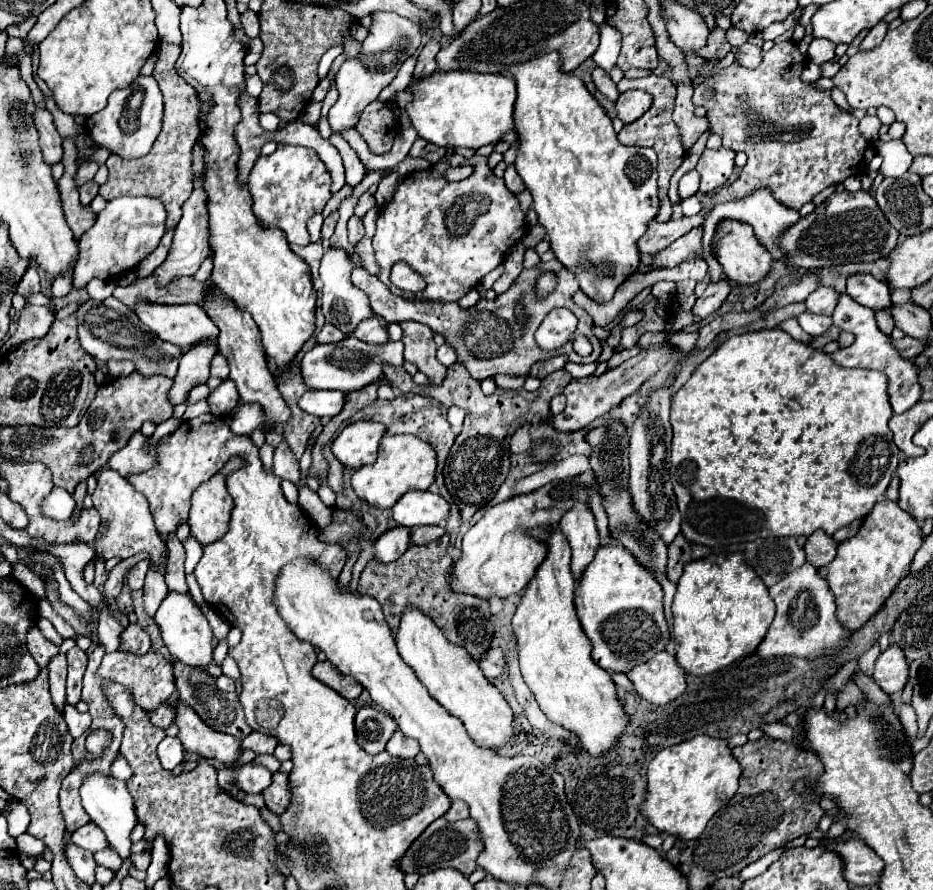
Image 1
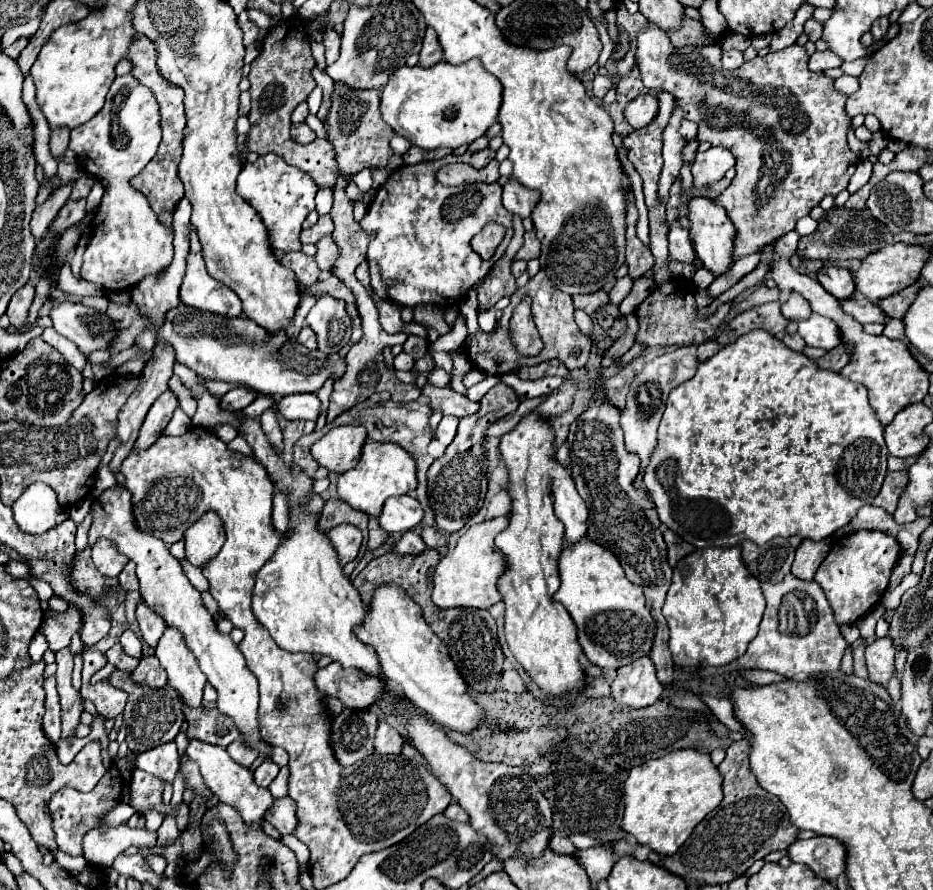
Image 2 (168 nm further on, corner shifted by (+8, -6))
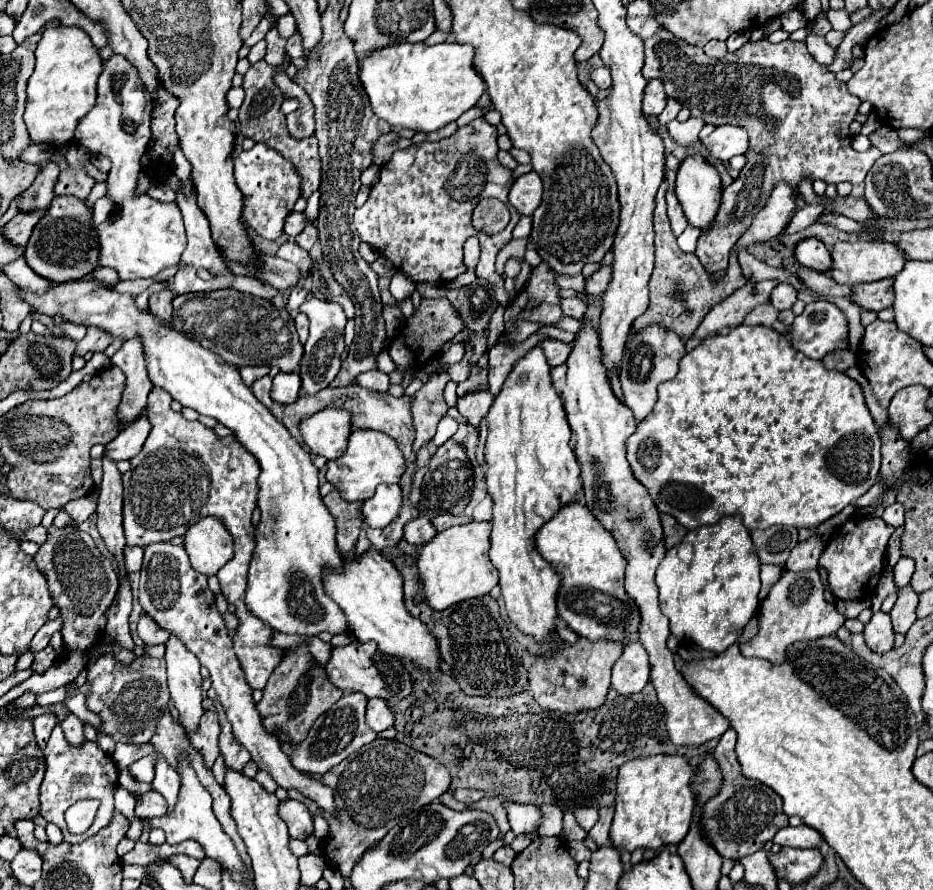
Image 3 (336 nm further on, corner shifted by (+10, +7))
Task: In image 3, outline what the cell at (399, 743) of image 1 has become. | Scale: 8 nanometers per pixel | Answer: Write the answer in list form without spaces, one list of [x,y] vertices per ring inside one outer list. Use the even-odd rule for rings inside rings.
[[[368,699],[368,707],[366,707],[366,723],[372,731],[380,733],[386,731],[394,725],[394,715],[388,709],[384,699]]]

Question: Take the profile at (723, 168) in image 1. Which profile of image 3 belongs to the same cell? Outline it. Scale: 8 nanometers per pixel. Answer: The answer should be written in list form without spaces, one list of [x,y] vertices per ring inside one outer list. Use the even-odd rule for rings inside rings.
[[[722,125],[722,127],[716,127],[706,139],[702,139],[702,145],[706,147],[706,151],[714,159],[726,163],[730,157],[746,153],[746,149],[748,149],[748,135],[740,127]]]

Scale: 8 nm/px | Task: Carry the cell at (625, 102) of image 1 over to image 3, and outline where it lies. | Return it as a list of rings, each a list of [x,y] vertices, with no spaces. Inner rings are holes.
[[[648,81],[644,89],[644,101],[642,101],[642,111],[646,115],[658,115],[666,105],[666,93],[664,85],[660,81]]]

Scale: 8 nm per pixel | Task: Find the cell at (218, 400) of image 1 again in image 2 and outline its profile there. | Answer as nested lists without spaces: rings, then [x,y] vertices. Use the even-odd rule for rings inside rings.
[[[240,386],[240,388],[234,388],[230,390],[228,394],[224,394],[220,398],[220,404],[224,410],[230,410],[230,412],[238,412],[238,410],[244,410],[254,398],[258,396],[256,390],[250,390],[246,386]]]

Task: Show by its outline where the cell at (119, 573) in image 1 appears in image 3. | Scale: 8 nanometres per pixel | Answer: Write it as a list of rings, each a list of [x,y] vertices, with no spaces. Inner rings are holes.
[[[56,617],[56,619],[48,619],[40,629],[38,629],[38,633],[34,635],[34,639],[32,639],[32,643],[30,643],[30,651],[40,651],[40,649],[44,649],[46,645],[48,645],[48,641],[50,641],[50,637],[56,633],[56,631],[60,631],[62,629],[62,619],[60,617]]]

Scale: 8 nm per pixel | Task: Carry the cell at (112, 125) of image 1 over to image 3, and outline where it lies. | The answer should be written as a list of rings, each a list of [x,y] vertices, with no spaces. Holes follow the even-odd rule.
[[[112,55],[104,61],[104,71],[98,79],[98,101],[94,109],[80,119],[74,141],[86,147],[94,155],[108,157],[112,167],[106,179],[106,197],[112,199],[114,213],[108,221],[96,227],[102,267],[118,271],[120,279],[156,277],[160,271],[176,265],[186,245],[184,225],[176,203],[160,203],[148,193],[136,193],[138,173],[142,169],[140,157],[150,141],[150,113],[152,97],[146,85],[138,77],[138,69],[120,55]]]

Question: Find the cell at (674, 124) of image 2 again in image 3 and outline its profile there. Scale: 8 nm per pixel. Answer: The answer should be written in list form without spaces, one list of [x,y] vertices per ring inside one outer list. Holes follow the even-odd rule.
[[[664,177],[662,185],[660,185],[660,189],[656,193],[656,209],[654,209],[656,261],[654,261],[654,273],[650,277],[650,307],[648,307],[648,311],[644,315],[640,315],[634,321],[634,331],[642,331],[644,327],[656,323],[660,327],[672,329],[674,333],[678,333],[678,337],[688,341],[688,337],[696,331],[696,327],[706,317],[706,313],[716,303],[720,303],[722,299],[732,295],[736,289],[744,287],[746,277],[740,271],[736,253],[730,255],[730,265],[726,269],[726,279],[720,281],[720,283],[712,283],[710,275],[704,271],[704,267],[700,265],[696,255],[680,251],[680,247],[676,245],[676,237],[674,237],[674,233],[670,229],[668,217],[666,217],[666,201],[664,201],[666,189],[668,189],[668,181]]]

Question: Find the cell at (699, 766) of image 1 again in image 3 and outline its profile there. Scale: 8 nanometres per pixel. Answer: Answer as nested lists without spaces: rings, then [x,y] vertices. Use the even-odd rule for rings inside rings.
[[[650,755],[626,761],[618,771],[616,787],[616,813],[612,823],[612,843],[628,849],[658,849],[662,845],[678,845],[692,823],[696,809],[696,795],[692,779],[696,767],[682,755]]]

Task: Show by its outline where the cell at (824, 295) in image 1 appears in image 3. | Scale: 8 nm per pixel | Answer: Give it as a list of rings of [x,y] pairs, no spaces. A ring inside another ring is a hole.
[[[778,283],[772,291],[772,297],[770,297],[770,303],[778,309],[778,311],[784,311],[784,309],[792,309],[794,301],[798,299],[798,291],[788,285],[788,283]]]

